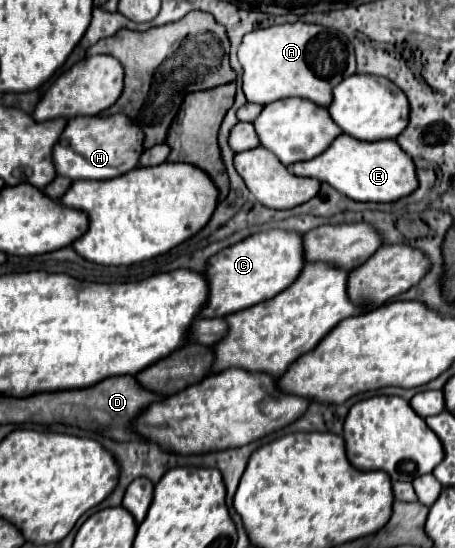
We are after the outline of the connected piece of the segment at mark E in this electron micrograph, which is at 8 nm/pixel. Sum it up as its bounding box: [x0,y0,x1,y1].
[291,133,419,203]

